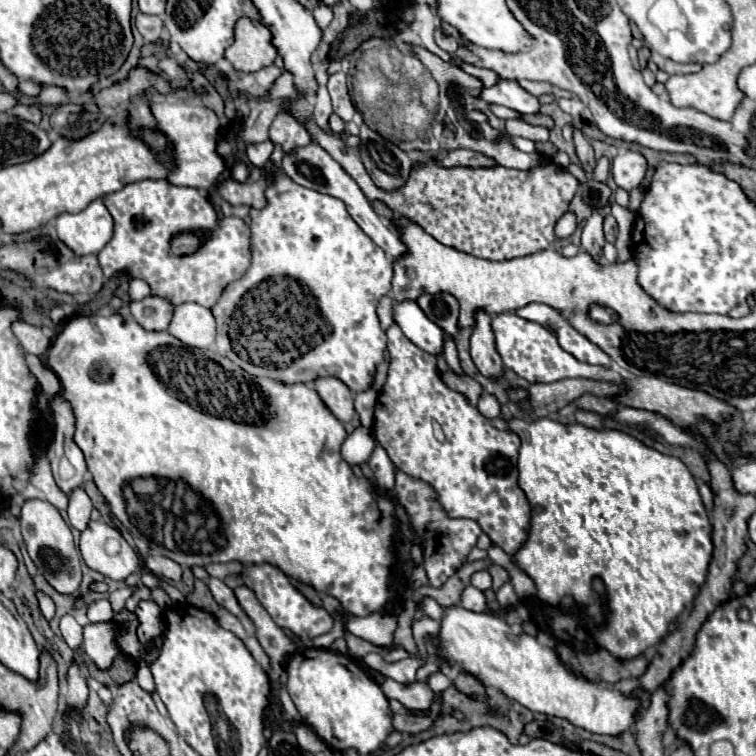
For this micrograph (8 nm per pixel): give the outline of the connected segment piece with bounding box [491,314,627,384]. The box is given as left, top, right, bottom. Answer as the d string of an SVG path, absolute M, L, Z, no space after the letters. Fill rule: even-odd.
M497 314L493 316L493 334L495 334L495 346L503 360L503 366L513 370L517 376L525 378L529 384L535 382L557 382L565 378L595 378L595 380L607 380L607 382L627 382L627 378L613 370L611 366L599 366L581 362L575 356L571 356L567 350L563 350L557 342L557 338L543 328L537 322L529 322L519 318L517 314Z

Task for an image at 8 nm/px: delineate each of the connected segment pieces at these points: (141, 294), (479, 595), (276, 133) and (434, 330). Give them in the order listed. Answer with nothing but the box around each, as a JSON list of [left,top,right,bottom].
[[129,278,151,300],[459,586,485,612],[269,108,313,154],[395,302,445,356]]

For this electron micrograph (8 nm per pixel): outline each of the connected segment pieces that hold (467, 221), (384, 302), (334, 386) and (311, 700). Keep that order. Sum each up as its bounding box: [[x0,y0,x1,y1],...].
[[297,98,579,260],[377,296,393,330],[313,378,355,422],[285,648,393,754]]

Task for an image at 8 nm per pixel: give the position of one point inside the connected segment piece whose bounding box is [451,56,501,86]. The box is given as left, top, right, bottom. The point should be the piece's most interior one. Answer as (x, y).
(490, 78)

